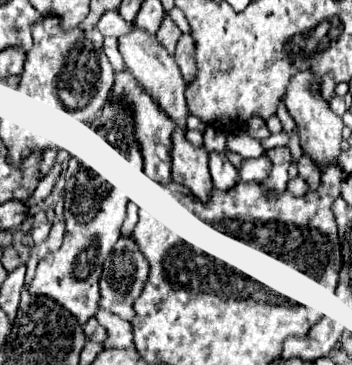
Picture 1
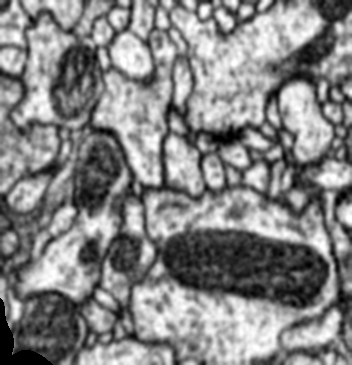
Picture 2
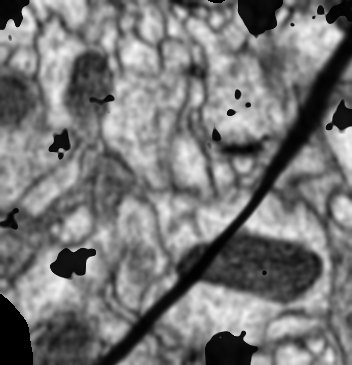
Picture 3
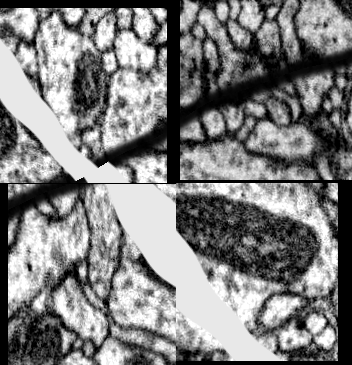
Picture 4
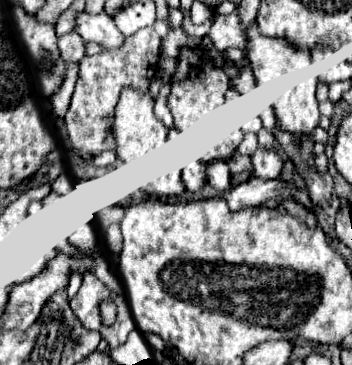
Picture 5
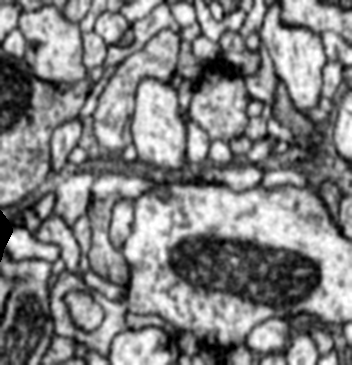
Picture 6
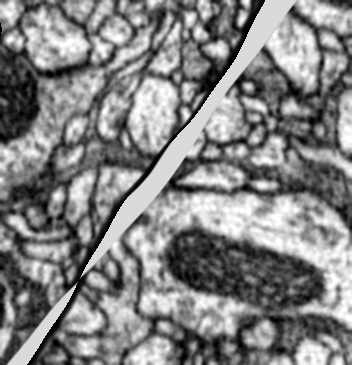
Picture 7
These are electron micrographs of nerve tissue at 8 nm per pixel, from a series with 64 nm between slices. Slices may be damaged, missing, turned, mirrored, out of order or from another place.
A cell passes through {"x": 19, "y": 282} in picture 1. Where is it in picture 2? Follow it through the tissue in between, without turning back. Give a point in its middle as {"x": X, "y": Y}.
{"x": 17, "y": 306}

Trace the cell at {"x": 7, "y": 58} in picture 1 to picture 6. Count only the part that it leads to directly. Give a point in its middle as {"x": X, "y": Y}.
{"x": 15, "y": 44}

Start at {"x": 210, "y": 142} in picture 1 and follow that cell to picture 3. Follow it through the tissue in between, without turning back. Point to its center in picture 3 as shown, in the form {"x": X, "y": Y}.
{"x": 216, "y": 151}

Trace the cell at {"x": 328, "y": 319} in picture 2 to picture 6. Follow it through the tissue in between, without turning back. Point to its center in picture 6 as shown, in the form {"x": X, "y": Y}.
{"x": 273, "y": 336}

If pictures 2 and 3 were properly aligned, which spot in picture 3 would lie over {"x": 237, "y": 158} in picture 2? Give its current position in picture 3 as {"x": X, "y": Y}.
{"x": 251, "y": 169}

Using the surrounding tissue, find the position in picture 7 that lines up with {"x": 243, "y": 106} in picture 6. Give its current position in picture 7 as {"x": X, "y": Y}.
{"x": 243, "y": 108}

